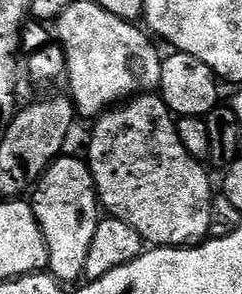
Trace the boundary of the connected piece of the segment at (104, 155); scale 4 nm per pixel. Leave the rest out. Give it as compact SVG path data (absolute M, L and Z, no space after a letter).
M143 92L99 115L91 134L91 147L85 153L102 209L112 218L125 220L129 228L137 228L144 243L155 248L194 246L211 232L213 191L211 178L207 175L208 167L185 152L175 124L176 119L162 97Z

